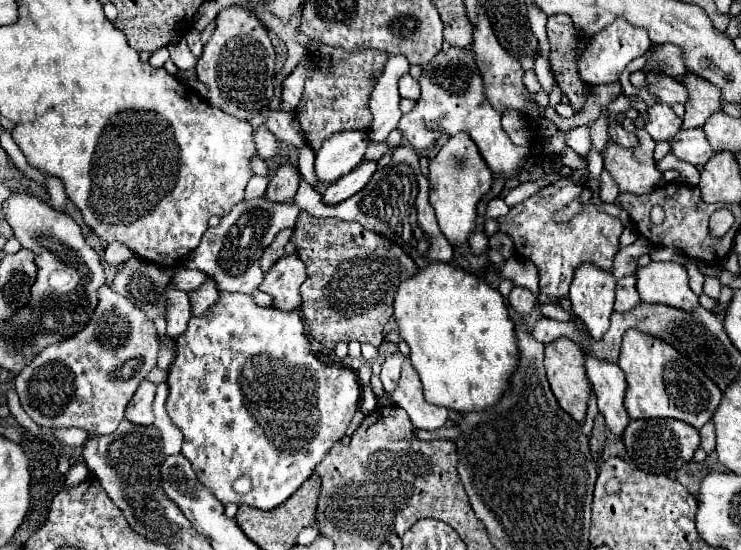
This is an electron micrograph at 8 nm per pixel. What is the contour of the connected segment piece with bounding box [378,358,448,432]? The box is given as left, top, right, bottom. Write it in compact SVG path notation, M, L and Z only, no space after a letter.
M408 358L402 368L402 378L400 378L396 390L378 394L378 404L384 404L384 402L404 408L408 412L414 428L422 428L428 432L442 428L448 418L448 410L444 406L426 402L426 398L422 394L422 382L420 382L418 374L414 372L414 368L410 366Z

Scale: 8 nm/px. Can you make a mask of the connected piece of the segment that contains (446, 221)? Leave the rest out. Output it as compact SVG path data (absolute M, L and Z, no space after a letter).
M460 132L456 136L452 136L440 148L440 152L430 160L428 170L430 170L430 174L428 174L430 204L436 210L440 230L450 240L454 250L468 260L472 270L478 270L478 272L490 270L488 250L484 250L482 254L474 254L472 248L470 248L470 236L476 230L476 214L478 214L476 204L490 192L492 180L494 180L488 164L480 156L478 146L474 144L474 140L466 132Z

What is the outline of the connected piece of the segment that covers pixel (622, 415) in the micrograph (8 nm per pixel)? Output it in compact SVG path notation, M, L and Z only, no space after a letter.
M586 358L586 372L598 396L598 410L604 416L606 426L612 430L614 436L622 436L630 420L624 408L624 372L618 368L618 364L606 364L590 358Z

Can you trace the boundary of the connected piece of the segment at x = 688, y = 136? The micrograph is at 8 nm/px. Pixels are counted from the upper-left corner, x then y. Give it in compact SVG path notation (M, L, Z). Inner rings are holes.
M702 128L678 132L678 136L670 142L670 150L676 158L686 160L694 166L706 166L706 162L714 156L714 150Z

